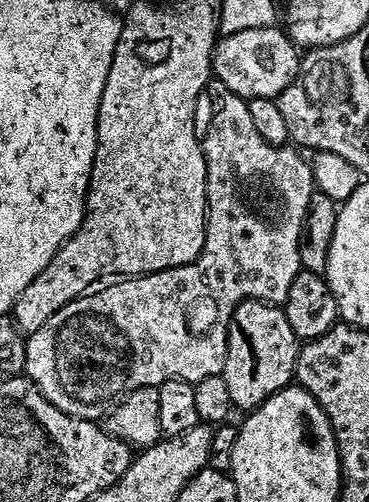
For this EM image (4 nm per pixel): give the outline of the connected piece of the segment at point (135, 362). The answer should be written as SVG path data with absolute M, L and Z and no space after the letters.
M221 90L220 104L208 123L208 135L203 136L204 156L208 166L208 236L204 252L185 267L175 267L169 271L159 271L153 275L141 275L139 277L128 277L123 281L113 282L111 285L101 286L91 293L76 299L66 309L54 313L38 333L34 333L28 340L28 366L26 368L27 378L35 383L36 388L62 413L73 415L79 419L91 419L93 421L103 420L112 414L113 405L125 399L130 393L134 393L140 387L158 387L169 379L181 379L193 385L206 381L206 377L223 375L226 357L228 356L228 327L232 324L234 313L240 303L247 303L249 299L259 299L273 305L283 305L288 300L290 285L294 285L294 277L298 277L300 266L300 238L304 222L310 209L312 196L317 194L317 185L313 175L313 164L308 159L304 160L299 150L291 146L271 147L258 133L254 126L254 120L250 117L248 100L238 97L232 91Z

